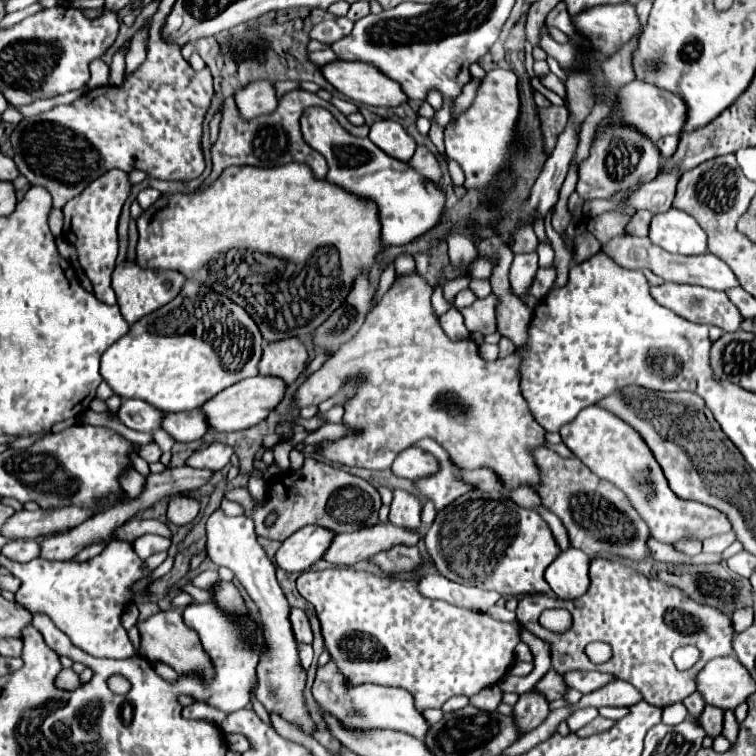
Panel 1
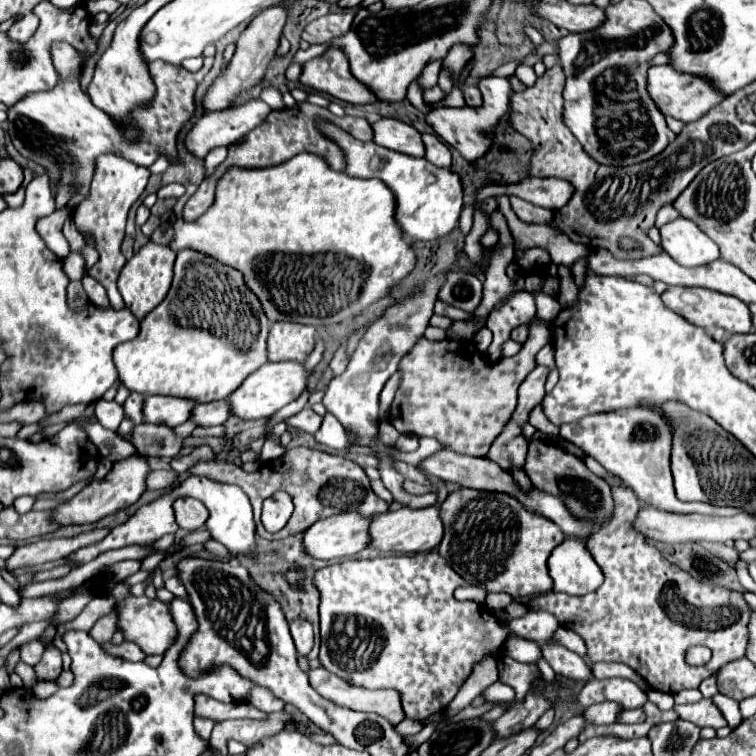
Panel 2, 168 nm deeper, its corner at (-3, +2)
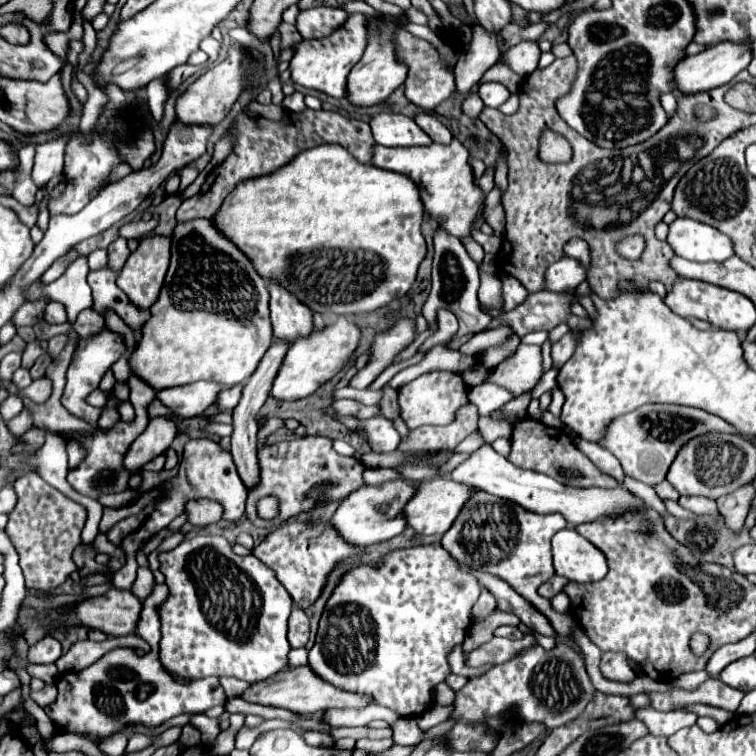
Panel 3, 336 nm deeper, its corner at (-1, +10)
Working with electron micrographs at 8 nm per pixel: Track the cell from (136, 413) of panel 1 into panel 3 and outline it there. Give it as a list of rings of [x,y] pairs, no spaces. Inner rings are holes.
[[[194,382],[186,386],[158,390],[156,398],[164,406],[168,406],[178,418],[194,418],[216,402],[220,390],[222,386],[214,382]]]

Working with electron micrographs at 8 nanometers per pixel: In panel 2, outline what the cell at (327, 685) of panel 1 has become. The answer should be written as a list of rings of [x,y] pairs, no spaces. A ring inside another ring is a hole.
[[[324,668],[308,670],[310,686],[326,700],[336,706],[350,708],[356,712],[376,712],[382,714],[388,722],[398,724],[404,720],[400,706],[400,694],[396,690],[366,690],[352,684],[346,684],[338,676],[332,676]]]

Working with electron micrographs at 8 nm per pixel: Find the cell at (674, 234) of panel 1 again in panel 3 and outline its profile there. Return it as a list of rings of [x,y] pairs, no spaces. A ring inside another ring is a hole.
[[[676,218],[670,224],[668,244],[678,256],[694,262],[720,262],[734,254],[728,236],[692,218]]]

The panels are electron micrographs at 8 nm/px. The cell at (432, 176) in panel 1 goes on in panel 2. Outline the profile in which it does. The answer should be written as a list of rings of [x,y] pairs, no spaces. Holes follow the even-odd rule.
[[[422,134],[422,142],[426,146],[426,160],[430,160],[436,166],[450,168],[452,164],[452,154],[444,142],[440,142],[438,136],[432,134]]]

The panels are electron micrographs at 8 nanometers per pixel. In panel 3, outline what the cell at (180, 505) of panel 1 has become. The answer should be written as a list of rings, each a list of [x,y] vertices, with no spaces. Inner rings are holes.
[[[200,498],[200,500],[188,500],[184,514],[188,516],[188,524],[192,526],[208,526],[222,518],[222,506],[214,500]]]

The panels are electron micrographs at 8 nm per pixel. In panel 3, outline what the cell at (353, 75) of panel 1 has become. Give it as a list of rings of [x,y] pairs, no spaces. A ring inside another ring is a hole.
[[[350,14],[346,24],[342,24],[342,28],[338,28],[330,36],[324,36],[322,40],[302,40],[296,44],[294,58],[290,60],[292,80],[304,88],[314,88],[326,92],[328,96],[344,98],[346,76],[354,66],[354,58],[360,58],[364,48],[366,48],[366,16]]]

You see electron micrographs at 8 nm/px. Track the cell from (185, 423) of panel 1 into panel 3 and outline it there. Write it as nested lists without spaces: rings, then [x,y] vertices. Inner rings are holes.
[[[240,384],[240,386],[232,386],[232,388],[224,388],[224,390],[218,394],[218,400],[216,400],[216,404],[220,406],[220,410],[230,412],[230,410],[238,404],[240,392],[242,392],[242,384]]]

